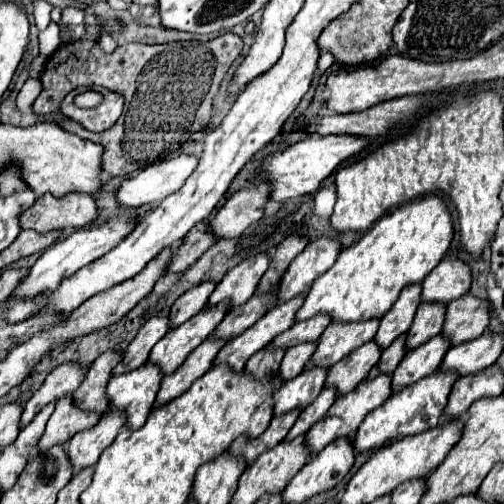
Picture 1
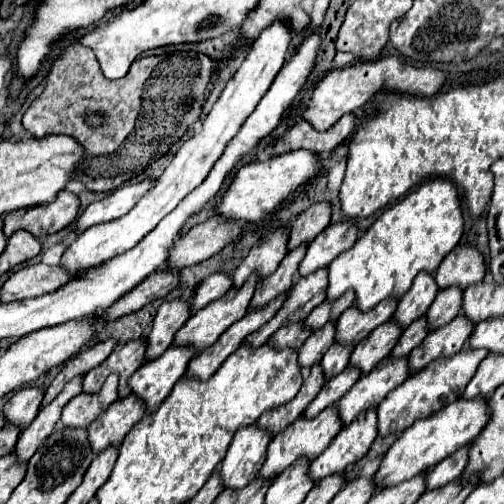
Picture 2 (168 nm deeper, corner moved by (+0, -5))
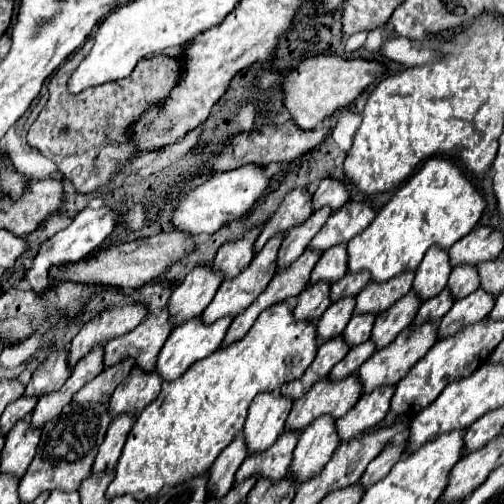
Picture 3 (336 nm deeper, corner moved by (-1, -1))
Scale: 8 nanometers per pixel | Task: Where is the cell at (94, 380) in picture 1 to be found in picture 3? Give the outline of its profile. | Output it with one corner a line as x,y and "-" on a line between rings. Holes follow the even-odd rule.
163,310
159,316
149,314
135,330
115,340
109,340
105,344
103,368
107,370
113,364
131,356
135,360
135,368
143,372
151,372
155,368
159,348
163,348
171,330
173,328
171,328
167,310

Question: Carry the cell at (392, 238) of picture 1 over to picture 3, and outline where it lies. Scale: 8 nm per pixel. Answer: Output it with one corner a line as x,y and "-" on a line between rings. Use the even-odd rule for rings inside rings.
435,156
393,194
367,230
347,242
347,268
353,274
369,270
373,282
387,282
403,272
417,270
431,246
449,250
457,240
467,236
475,228
483,208
485,198
465,178
461,168
449,158

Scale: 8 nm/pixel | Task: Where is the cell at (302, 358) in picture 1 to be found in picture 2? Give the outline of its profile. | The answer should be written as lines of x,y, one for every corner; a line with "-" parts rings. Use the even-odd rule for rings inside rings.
330,322
330,324
324,324
322,330
314,330
310,338
302,344
300,358
298,358
302,368
310,368
312,364
320,362
326,350
334,344
334,324
336,322

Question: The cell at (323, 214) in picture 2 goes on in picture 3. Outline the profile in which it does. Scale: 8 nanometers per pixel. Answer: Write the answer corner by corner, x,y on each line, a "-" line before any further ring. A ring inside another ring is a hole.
325,178
321,180
317,192
313,194
313,210
319,210
323,206
329,206
333,212
339,210
343,204
347,202
347,190
341,182
337,180
331,180
331,178

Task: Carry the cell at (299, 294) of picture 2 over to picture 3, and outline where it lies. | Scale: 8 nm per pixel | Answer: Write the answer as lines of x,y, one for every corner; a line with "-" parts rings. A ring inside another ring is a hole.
339,244
339,248
329,248
327,252
321,254
319,262
315,264
315,268
311,272
309,284
311,286
317,282
335,284
345,274
347,274
347,246

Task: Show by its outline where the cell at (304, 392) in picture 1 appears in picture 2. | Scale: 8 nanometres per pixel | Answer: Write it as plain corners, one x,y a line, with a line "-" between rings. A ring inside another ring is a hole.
332,344
332,348
322,358
322,368
324,368
326,380
340,374
348,366
350,352
352,352
352,348
342,348
342,344

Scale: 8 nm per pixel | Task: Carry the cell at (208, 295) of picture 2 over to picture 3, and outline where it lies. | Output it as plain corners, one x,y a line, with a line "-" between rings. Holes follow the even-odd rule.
253,228
241,240
235,240
231,244
223,244
223,248
219,248
215,262
211,266
213,272
223,274
225,280
239,276
239,272
243,272
255,256
253,254
253,242
257,236
259,236
259,230

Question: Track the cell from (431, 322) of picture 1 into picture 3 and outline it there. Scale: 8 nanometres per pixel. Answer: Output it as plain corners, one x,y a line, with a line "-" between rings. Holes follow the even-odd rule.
457,266
453,268
447,288
451,288
453,300
461,300
479,288
479,276
475,266

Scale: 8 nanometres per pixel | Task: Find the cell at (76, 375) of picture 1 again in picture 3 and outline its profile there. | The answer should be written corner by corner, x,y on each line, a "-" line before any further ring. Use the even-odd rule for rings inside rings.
123,306
123,308
111,308
105,310
99,318
87,322
81,332
73,338
69,348
67,366
75,368
75,364
87,356
95,346
105,344
113,340
115,336
123,336
125,332
131,332
143,318
147,316
147,308
143,306

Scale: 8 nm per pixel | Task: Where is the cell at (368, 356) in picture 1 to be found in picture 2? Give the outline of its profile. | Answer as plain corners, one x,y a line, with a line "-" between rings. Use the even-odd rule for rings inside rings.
388,320
382,324
382,328
370,332
370,336
366,336
358,348
354,348
350,364
358,366
362,374
370,372
382,358
390,354
390,348
394,348
398,342
398,336
402,336
402,326
398,326
396,320

